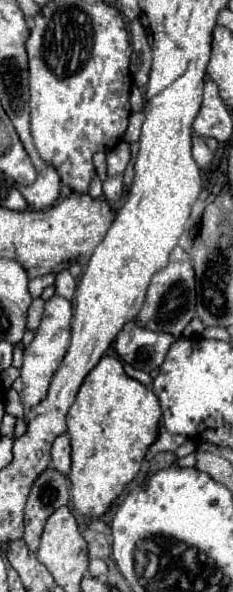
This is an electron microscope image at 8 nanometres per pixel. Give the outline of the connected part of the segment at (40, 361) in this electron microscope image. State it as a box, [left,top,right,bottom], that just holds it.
[20,295,72,407]

